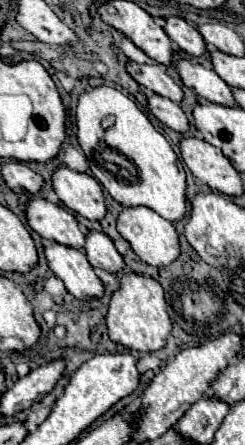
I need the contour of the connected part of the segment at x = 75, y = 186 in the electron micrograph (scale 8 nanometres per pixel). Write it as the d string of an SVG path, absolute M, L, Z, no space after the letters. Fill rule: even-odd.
M59 168L53 176L53 188L65 208L81 214L91 222L105 218L107 206L103 188L93 176L73 172L69 168Z

